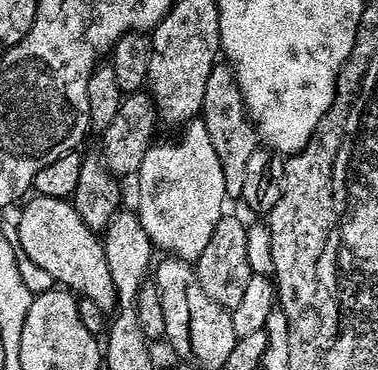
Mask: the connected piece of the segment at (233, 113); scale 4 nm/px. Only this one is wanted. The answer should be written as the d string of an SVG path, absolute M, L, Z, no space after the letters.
M228 64L214 65L211 75L207 75L207 88L203 91L199 120L207 127L207 135L211 135L211 147L215 147L215 155L219 155L226 198L240 198L243 179L247 175L247 159L251 159L251 155L259 147L259 134L245 109L243 95Z

